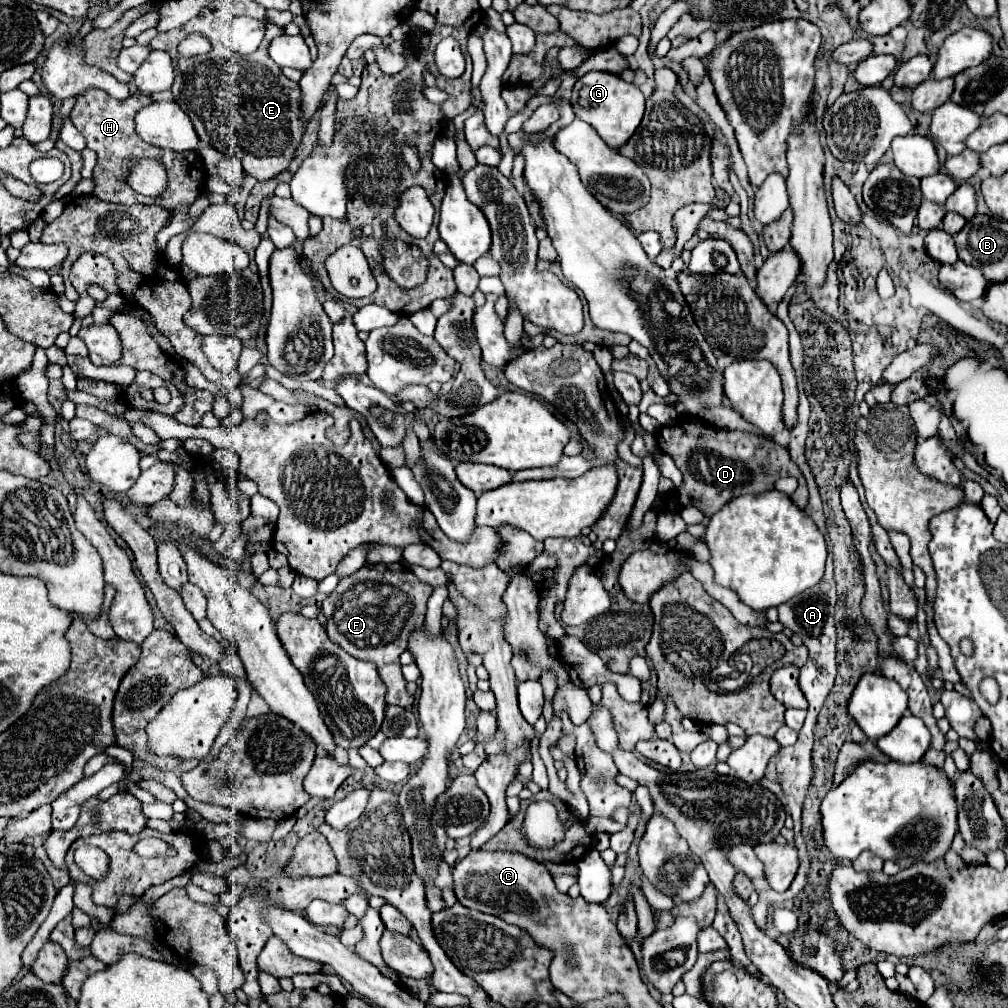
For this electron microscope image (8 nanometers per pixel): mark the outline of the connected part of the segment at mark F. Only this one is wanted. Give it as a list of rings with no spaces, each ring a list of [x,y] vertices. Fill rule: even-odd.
[[[366,563],[364,567],[360,567],[356,573],[352,573],[350,577],[344,577],[340,579],[338,587],[324,599],[322,603],[322,613],[326,615],[328,619],[328,625],[326,625],[326,633],[328,637],[338,643],[344,651],[348,651],[352,657],[356,659],[362,659],[362,661],[374,661],[378,665],[378,671],[380,671],[380,677],[386,681],[386,687],[388,687],[388,695],[386,695],[386,701],[390,705],[400,705],[400,707],[406,707],[406,705],[412,705],[414,703],[414,695],[408,693],[406,689],[406,679],[402,673],[396,673],[400,669],[400,653],[404,653],[408,649],[408,635],[414,627],[420,627],[424,623],[424,613],[426,613],[426,601],[428,601],[428,593],[432,591],[432,587],[428,583],[422,583],[406,565],[402,563],[394,563],[392,567],[388,565],[370,565]],[[396,607],[414,607],[406,627],[400,631],[398,639],[396,639]]]

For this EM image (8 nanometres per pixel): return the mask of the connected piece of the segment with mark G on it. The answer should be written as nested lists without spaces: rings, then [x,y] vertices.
[[[592,71],[576,81],[570,101],[576,117],[590,123],[598,131],[598,135],[606,141],[608,147],[618,149],[624,145],[624,141],[632,137],[636,127],[640,125],[646,99],[636,85],[622,81],[620,75],[608,71]]]

